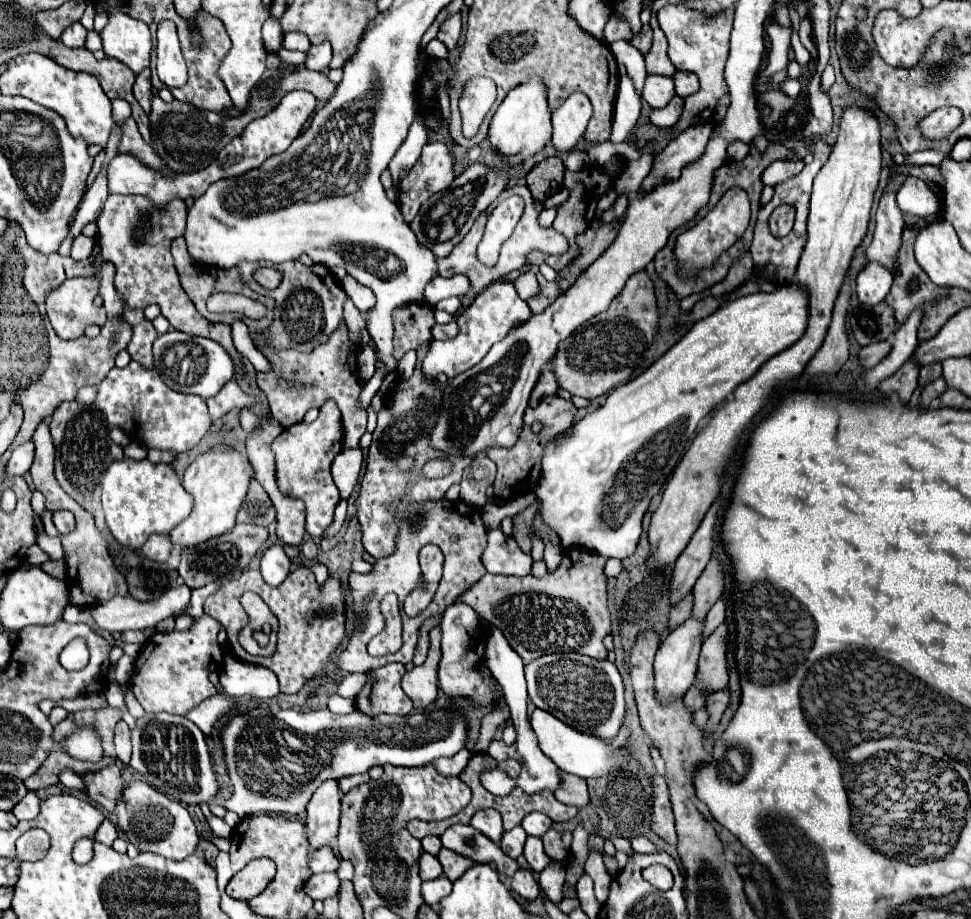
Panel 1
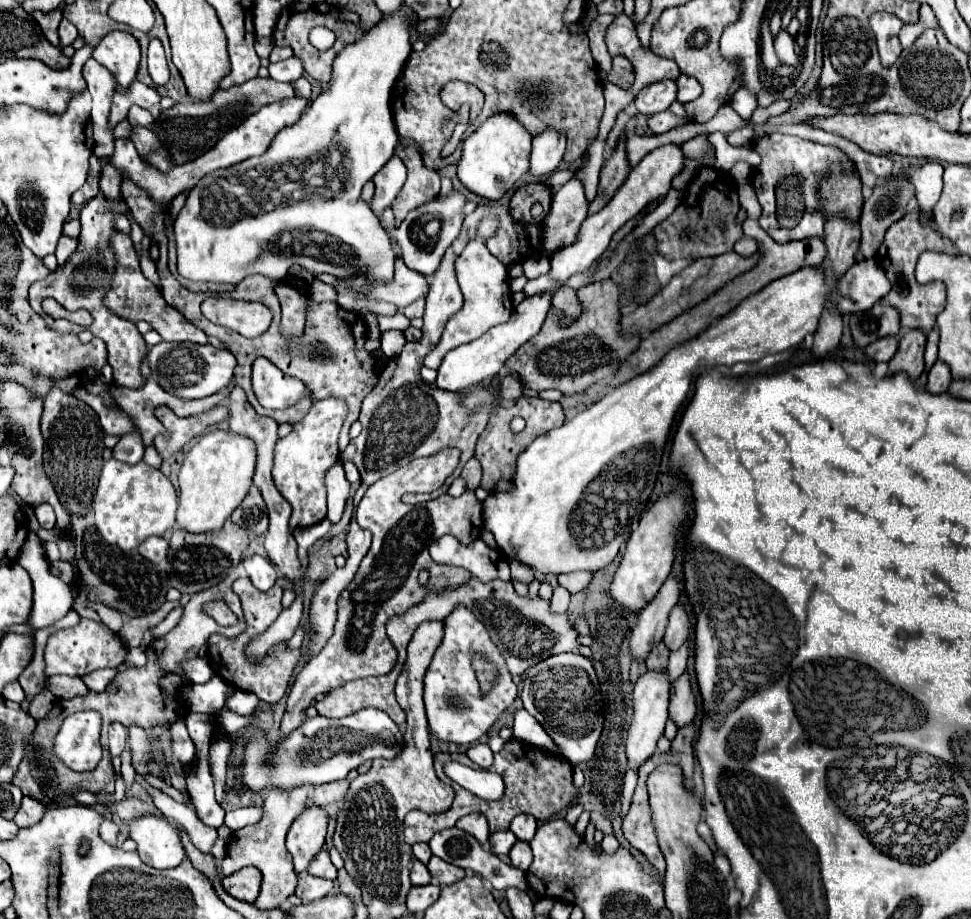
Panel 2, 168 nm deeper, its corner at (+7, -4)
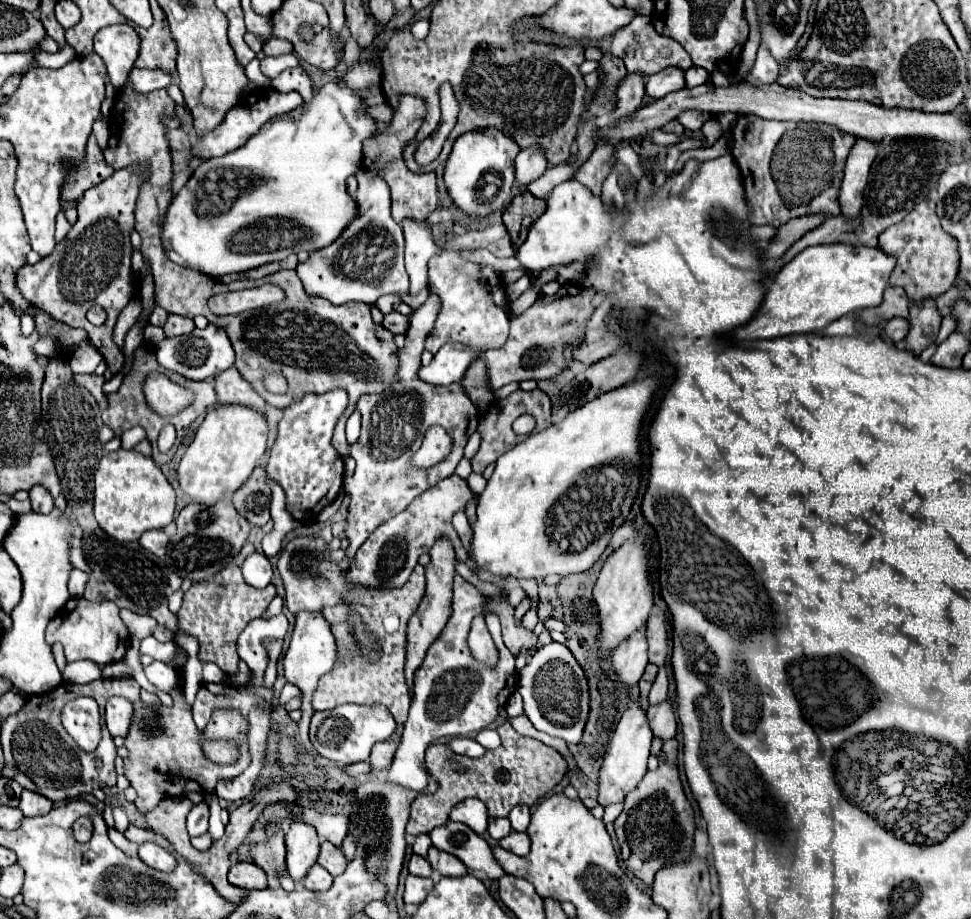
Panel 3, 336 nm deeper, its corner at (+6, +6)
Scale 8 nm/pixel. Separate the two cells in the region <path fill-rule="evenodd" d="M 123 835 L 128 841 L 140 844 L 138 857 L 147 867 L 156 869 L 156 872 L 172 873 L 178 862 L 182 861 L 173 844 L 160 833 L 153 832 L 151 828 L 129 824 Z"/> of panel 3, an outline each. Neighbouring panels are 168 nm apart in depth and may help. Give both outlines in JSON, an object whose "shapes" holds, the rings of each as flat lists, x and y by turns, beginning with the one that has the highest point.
{"shapes":[[[129,824,127,828,124,829,123,835,125,835,125,838,128,841,133,841,138,844,142,844,143,842,156,843,163,849,166,849,168,853,172,853,173,857,175,857,178,862,182,861,182,858,178,855,173,844,171,844,171,842,169,842,167,838,160,833,153,832,151,828,136,827,133,824]],[[152,842,140,844,138,857,147,867,156,869,156,872,172,873,178,865,178,861,172,853,168,853,166,849]]]}

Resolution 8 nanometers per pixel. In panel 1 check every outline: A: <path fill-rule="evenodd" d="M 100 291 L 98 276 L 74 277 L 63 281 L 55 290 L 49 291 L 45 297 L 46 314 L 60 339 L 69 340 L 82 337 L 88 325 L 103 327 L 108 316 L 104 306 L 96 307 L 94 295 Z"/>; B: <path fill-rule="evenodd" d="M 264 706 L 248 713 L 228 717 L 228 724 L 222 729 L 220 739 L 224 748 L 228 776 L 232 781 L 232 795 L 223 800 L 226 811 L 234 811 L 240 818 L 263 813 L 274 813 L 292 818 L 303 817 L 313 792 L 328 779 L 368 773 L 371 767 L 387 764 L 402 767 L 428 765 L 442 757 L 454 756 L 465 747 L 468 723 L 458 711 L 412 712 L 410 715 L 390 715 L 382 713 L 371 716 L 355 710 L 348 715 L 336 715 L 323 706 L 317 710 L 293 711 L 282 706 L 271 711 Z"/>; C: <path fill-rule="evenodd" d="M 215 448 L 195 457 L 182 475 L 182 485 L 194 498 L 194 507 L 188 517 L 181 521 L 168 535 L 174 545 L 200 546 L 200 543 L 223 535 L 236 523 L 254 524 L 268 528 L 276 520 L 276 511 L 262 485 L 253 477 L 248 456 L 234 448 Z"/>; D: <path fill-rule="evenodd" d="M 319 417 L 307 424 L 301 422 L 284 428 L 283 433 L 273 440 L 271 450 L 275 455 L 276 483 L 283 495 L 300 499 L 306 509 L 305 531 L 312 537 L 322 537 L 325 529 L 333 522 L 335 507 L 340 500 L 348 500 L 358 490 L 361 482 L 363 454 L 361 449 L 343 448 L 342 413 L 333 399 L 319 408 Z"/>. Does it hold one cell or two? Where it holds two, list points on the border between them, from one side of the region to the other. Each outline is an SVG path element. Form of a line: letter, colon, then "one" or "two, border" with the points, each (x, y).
A: one
B: one
C: two, border (253, 477), (248, 484), (247, 492), (235, 515), (236, 522)
D: two, border (344, 448), (332, 460), (330, 465), (332, 481), (341, 499)

